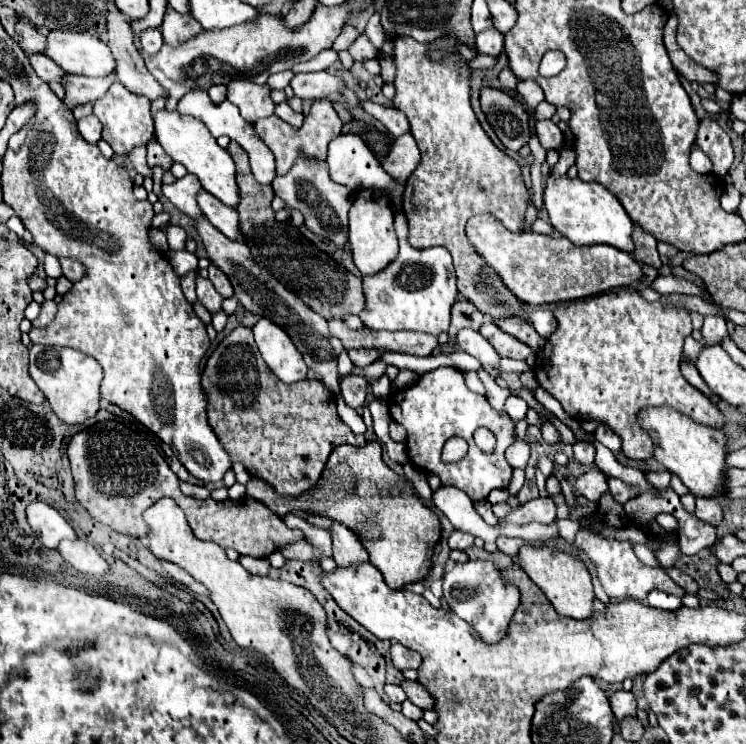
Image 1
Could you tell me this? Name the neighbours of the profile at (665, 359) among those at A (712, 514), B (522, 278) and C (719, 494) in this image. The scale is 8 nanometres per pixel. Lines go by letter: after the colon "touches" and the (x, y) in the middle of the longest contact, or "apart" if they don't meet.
A: apart
B: touches (595, 294)
C: touches (679, 413)

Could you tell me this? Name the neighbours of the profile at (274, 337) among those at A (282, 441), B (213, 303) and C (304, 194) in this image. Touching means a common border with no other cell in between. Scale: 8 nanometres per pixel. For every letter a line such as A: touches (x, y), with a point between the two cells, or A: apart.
A: touches (267, 364)
B: apart
C: apart

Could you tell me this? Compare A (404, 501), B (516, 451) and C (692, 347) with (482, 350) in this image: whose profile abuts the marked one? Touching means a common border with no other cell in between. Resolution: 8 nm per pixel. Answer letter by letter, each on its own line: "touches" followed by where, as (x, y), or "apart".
A: apart
B: apart
C: apart

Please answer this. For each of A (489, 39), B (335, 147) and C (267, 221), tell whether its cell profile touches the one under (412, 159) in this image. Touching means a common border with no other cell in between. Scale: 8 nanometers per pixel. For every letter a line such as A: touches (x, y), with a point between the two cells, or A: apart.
A: apart
B: touches (391, 176)
C: apart

